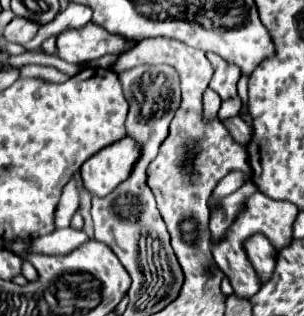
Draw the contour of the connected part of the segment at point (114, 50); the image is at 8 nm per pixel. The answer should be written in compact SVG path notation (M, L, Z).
M88 22L84 28L68 28L68 32L58 36L58 56L70 64L92 62L106 54L122 54L134 46L136 40L104 32L94 22Z

